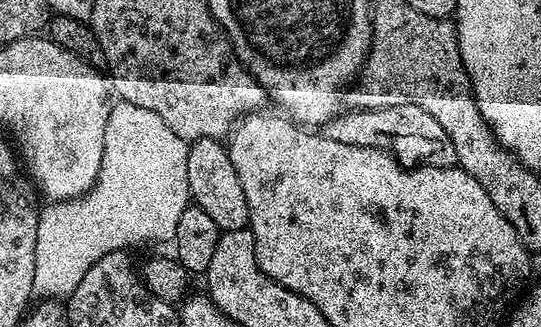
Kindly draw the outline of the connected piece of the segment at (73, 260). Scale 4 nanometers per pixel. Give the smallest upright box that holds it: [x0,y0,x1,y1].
[33,99,190,298]

